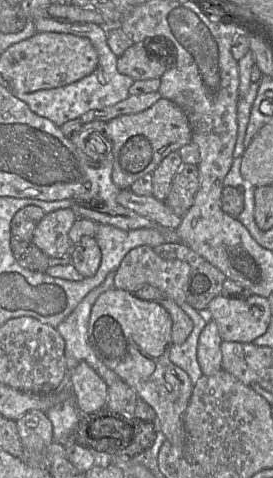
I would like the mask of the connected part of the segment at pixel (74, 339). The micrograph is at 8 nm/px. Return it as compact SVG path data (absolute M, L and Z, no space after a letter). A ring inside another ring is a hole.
M116 271L108 273L105 280L91 290L73 312L56 327L65 342L66 376L64 384L69 385L74 369L82 361L92 367L107 386L120 379L96 356L88 337L92 307L102 293L114 288L115 273Z

